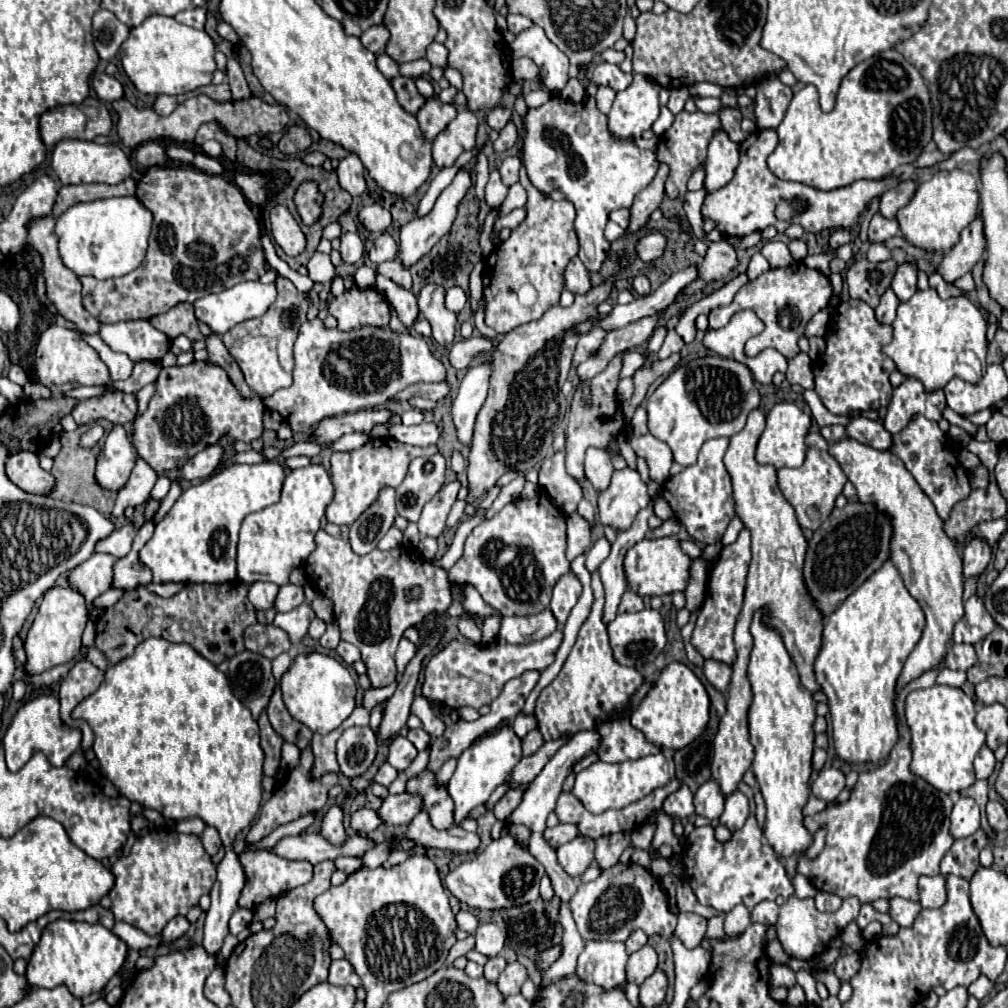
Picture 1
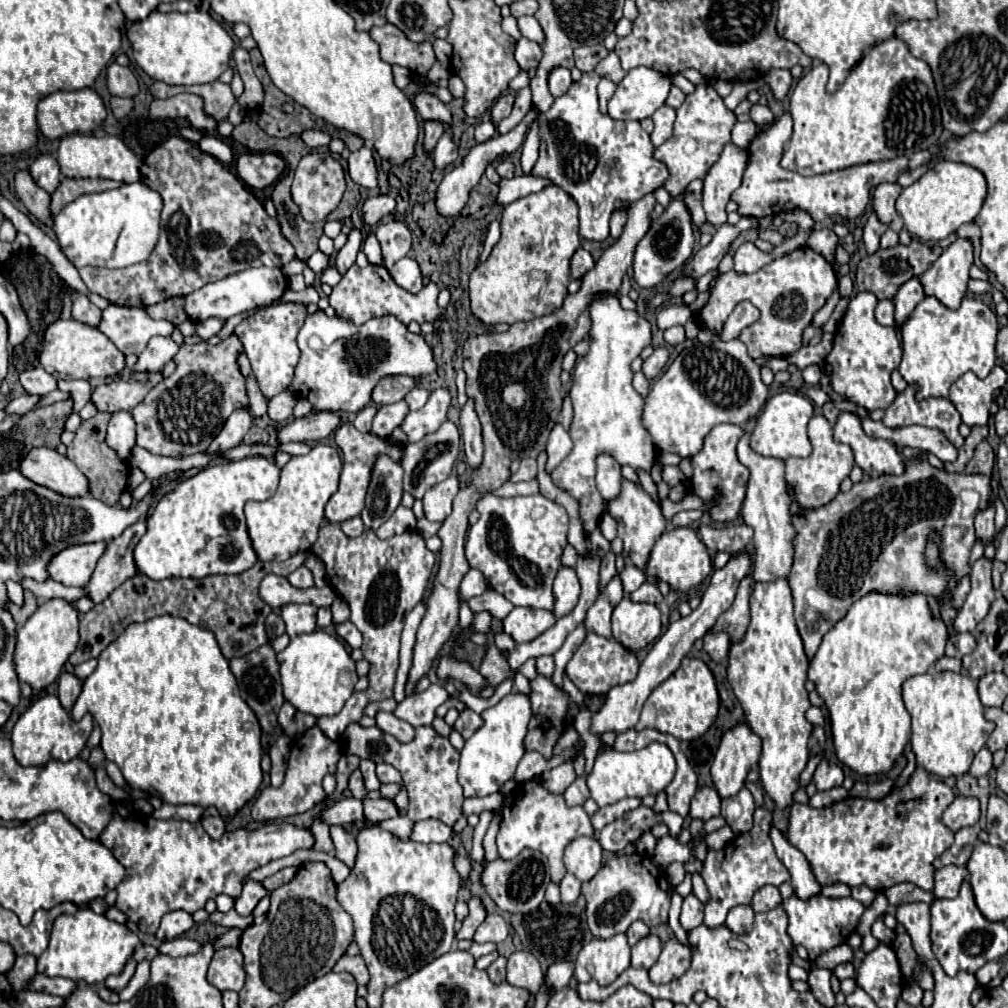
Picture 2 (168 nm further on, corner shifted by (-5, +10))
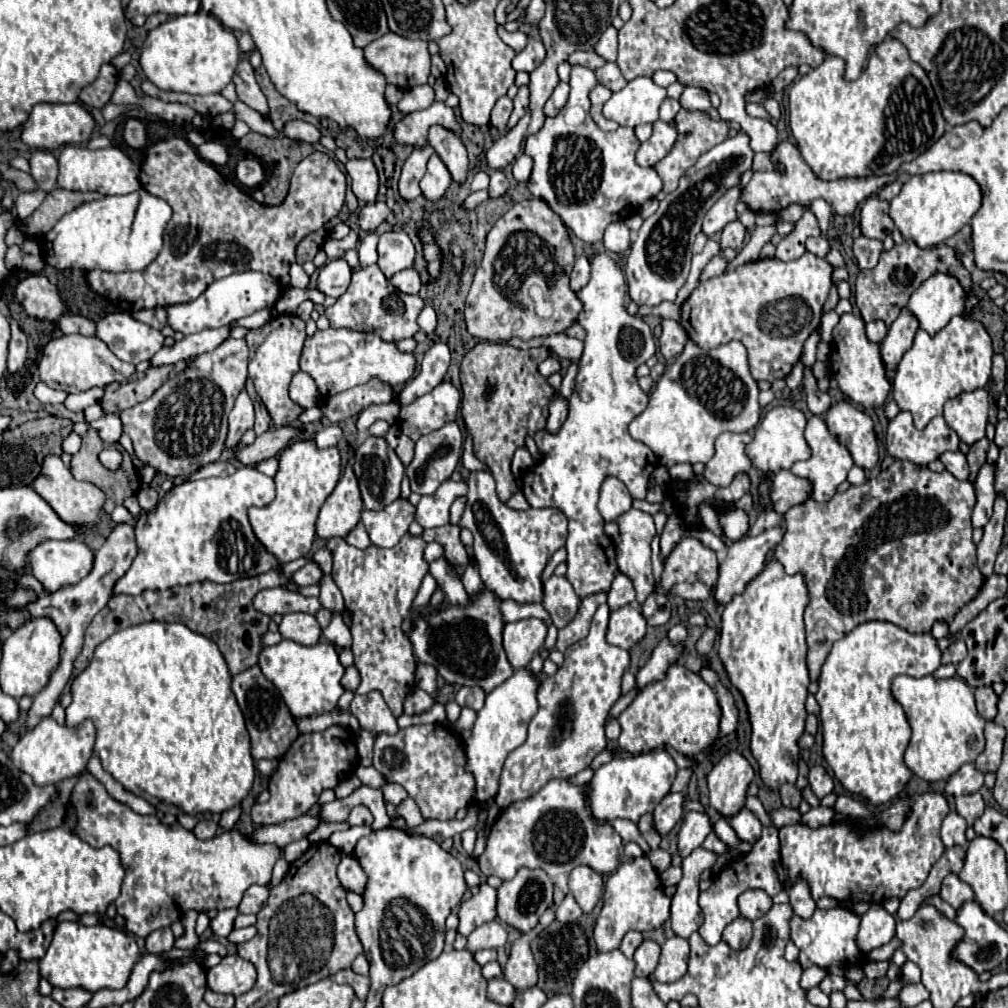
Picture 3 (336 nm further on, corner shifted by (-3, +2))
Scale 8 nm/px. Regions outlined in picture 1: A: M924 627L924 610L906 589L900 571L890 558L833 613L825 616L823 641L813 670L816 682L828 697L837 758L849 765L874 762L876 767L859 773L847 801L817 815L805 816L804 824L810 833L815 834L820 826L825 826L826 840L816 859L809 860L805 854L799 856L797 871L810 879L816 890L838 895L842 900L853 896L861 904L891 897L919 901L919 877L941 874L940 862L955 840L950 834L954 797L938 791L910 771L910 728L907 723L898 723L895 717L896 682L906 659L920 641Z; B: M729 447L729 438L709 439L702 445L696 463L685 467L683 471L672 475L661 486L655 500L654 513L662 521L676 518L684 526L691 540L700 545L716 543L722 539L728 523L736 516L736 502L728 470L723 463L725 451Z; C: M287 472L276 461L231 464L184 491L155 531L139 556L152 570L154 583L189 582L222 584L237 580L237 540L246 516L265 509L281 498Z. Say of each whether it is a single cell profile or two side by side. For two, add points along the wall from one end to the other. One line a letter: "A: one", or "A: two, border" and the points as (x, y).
A: two, border (897, 722), (898, 738), (895, 744), (888, 755), (882, 761), (876, 763)
B: two, border (659, 494), (666, 501), (675, 517)
C: one

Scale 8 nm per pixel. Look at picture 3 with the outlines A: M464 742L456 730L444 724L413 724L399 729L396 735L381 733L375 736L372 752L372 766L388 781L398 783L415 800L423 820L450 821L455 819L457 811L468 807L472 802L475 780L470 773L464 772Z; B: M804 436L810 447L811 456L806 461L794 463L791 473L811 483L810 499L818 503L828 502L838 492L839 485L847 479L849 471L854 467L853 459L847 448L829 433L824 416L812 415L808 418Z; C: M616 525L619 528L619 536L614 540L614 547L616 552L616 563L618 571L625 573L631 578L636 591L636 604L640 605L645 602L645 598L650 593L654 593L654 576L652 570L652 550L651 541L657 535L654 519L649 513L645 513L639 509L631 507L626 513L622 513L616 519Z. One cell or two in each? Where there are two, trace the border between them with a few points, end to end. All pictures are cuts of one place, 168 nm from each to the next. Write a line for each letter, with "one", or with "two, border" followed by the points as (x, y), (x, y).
A: one
B: one
C: one

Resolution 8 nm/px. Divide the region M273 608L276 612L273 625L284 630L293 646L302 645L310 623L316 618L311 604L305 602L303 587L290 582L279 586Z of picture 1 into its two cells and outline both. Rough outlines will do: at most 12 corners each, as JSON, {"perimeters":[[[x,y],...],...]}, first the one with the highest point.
{"perimeters":[[[279,586],[275,612],[292,611],[305,603],[303,587]],[[305,602],[276,612],[273,625],[284,630],[293,646],[302,645],[316,615]]]}

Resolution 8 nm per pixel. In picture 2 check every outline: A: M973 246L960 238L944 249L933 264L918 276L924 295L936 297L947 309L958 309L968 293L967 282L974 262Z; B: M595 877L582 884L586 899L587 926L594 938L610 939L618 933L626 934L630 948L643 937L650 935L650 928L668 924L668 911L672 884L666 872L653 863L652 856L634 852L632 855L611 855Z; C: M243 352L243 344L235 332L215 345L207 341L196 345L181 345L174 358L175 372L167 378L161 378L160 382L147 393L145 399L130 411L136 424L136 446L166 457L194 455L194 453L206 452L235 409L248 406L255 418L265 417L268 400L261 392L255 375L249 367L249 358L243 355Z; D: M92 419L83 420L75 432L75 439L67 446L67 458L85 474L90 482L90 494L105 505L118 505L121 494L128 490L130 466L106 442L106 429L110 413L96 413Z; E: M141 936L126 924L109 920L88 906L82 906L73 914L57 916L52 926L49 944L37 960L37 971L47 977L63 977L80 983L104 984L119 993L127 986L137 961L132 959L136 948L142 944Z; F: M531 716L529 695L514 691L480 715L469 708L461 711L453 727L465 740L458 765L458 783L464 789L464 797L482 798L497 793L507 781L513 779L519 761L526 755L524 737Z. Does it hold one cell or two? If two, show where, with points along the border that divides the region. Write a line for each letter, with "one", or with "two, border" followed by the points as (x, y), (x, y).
A: one
B: two, border (649, 928), (642, 920), (637, 919), (626, 929), (626, 933)
C: two, border (242, 354), (237, 361), (240, 372), (245, 379), (248, 405)
D: one
E: two, border (131, 958), (119, 973), (111, 974), (104, 983)
F: two, border (480, 715), (482, 723), (466, 740)

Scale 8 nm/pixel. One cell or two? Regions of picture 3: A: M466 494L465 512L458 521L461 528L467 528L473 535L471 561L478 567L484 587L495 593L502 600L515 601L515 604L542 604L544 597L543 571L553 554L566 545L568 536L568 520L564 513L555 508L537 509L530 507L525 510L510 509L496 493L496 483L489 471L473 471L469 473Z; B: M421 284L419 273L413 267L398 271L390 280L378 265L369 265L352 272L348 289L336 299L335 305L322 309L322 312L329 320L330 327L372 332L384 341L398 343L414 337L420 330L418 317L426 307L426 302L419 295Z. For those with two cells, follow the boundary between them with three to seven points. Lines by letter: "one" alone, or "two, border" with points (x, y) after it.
A: one
B: two, border (390, 280), (400, 291), (418, 294)

